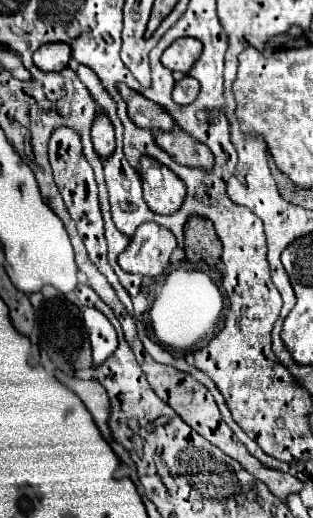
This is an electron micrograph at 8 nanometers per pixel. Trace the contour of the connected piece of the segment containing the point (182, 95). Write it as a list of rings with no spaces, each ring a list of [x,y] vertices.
[[[182,78],[182,80],[176,82],[176,86],[174,86],[172,100],[174,100],[176,104],[184,106],[184,104],[194,102],[196,96],[198,96],[198,92],[200,92],[200,84],[198,84],[198,80],[194,80],[194,78]]]

